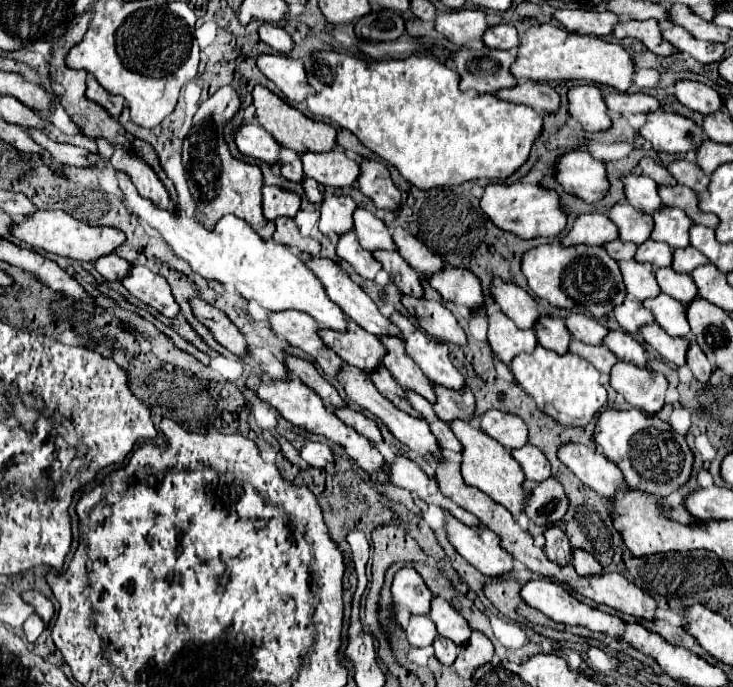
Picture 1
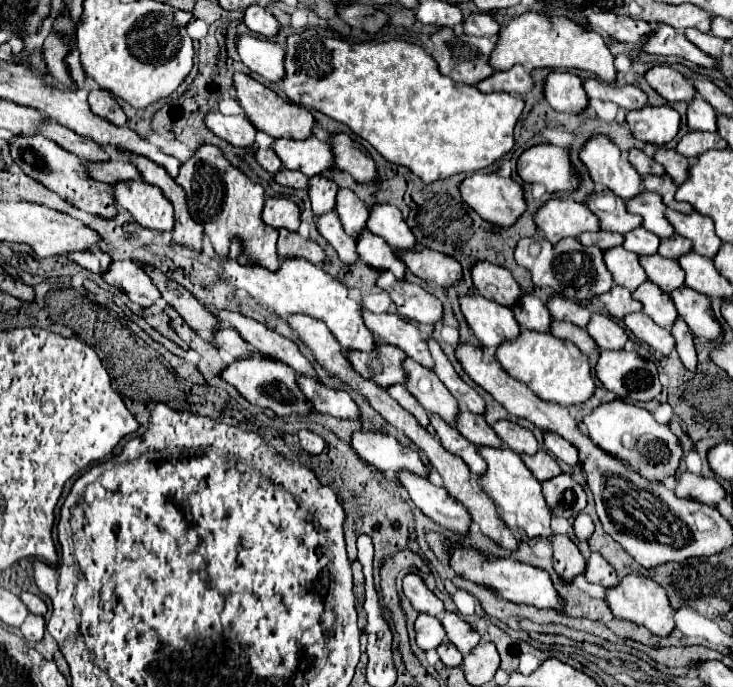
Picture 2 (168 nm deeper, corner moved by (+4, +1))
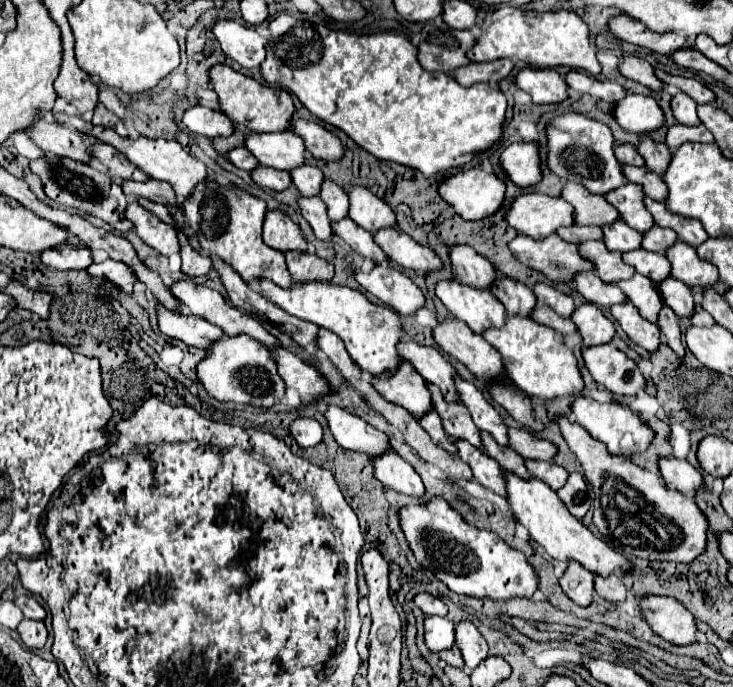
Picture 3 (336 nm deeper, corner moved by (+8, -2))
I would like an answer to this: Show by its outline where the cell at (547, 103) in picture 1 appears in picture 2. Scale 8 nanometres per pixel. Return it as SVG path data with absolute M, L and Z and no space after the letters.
M514 66L508 72L494 72L494 76L478 84L482 92L508 92L514 96L524 96L534 88L534 80L524 66Z

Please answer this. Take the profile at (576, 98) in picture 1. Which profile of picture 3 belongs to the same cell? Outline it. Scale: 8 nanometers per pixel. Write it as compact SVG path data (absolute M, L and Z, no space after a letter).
M524 67L516 73L514 83L526 91L534 103L562 103L568 93L568 85L554 69L532 69Z

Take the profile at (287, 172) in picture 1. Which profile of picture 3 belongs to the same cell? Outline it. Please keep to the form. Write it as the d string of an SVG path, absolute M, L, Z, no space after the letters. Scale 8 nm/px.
M236 147L226 157L232 165L246 169L246 171L252 171L258 165L258 159L254 159L254 155L250 155L250 151L246 151L246 147Z

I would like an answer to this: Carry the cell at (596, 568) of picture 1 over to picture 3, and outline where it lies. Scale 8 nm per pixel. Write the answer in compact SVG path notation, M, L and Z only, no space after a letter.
M618 575L596 577L594 585L596 585L596 593L598 593L602 599L610 601L610 603L624 601L626 595L628 595L628 591L626 591L626 587L624 587L624 583L622 583L622 579L620 579Z

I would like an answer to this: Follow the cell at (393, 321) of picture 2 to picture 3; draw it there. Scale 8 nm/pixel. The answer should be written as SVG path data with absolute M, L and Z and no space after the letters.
M408 339L408 341L402 341L398 345L398 351L406 361L412 363L412 367L428 383L434 383L434 385L438 385L442 389L444 399L450 399L450 401L456 401L456 403L460 401L458 391L454 391L454 375L458 375L458 373L438 349L422 347L416 341Z

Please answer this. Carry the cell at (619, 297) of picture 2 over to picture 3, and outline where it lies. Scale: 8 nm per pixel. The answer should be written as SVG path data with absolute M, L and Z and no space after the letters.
M584 271L582 275L574 275L574 285L576 291L586 297L586 301L600 307L610 307L614 303L626 301L626 295L616 285L604 283L594 271Z

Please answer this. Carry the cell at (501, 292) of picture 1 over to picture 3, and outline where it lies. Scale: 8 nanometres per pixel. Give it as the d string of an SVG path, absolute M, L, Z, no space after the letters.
M466 245L450 247L450 263L452 263L454 279L464 285L490 289L492 281L496 279L494 265L486 257L478 255L472 247Z

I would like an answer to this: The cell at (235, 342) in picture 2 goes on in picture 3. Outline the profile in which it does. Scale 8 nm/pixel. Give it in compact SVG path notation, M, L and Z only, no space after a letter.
M162 303L156 307L156 313L160 331L168 337L184 341L186 345L210 349L210 345L222 337L222 331L218 331L218 327L206 323L206 319L198 319L198 315L166 309Z

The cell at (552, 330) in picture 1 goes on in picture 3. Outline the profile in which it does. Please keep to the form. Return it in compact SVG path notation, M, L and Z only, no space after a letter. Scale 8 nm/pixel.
M498 275L494 279L494 283L490 285L490 291L502 301L506 311L512 315L526 317L526 315L530 315L530 311L536 305L536 297L530 287L526 287L518 281L506 279L504 275Z

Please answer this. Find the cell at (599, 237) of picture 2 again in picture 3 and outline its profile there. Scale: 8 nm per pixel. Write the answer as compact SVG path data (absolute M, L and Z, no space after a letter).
M570 225L570 227L562 227L558 229L558 235L564 239L564 241L570 241L570 243L582 243L586 239L602 239L602 231L600 227L580 227L580 225Z

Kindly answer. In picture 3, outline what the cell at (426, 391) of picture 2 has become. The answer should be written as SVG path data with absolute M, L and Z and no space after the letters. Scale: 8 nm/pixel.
M428 385L428 387L432 391L434 409L442 417L442 421L444 421L446 433L452 439L464 439L464 441L472 443L474 447L482 449L480 429L470 419L470 411L466 411L466 407L462 407L462 403L448 403L448 401L444 401L444 395L442 395L442 391L438 391L438 387L434 387L434 385Z

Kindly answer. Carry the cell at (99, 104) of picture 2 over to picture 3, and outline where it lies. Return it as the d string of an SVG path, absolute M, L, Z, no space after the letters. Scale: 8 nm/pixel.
M98 103L98 107L94 109L94 119L92 119L94 125L100 125L100 127L110 127L114 129L120 137L128 137L128 129L124 127L124 123L112 113L108 111L102 103Z

